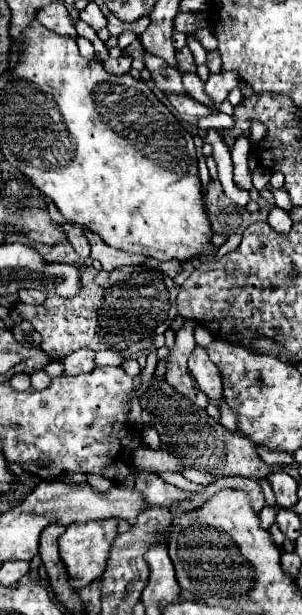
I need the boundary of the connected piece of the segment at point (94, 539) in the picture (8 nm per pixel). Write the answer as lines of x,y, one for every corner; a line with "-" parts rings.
117,520
73,522
67,526
67,530
59,536
59,554
61,554
61,560
67,568
69,586
79,590
103,574
105,564
107,564
107,554
109,554
115,534
117,534

